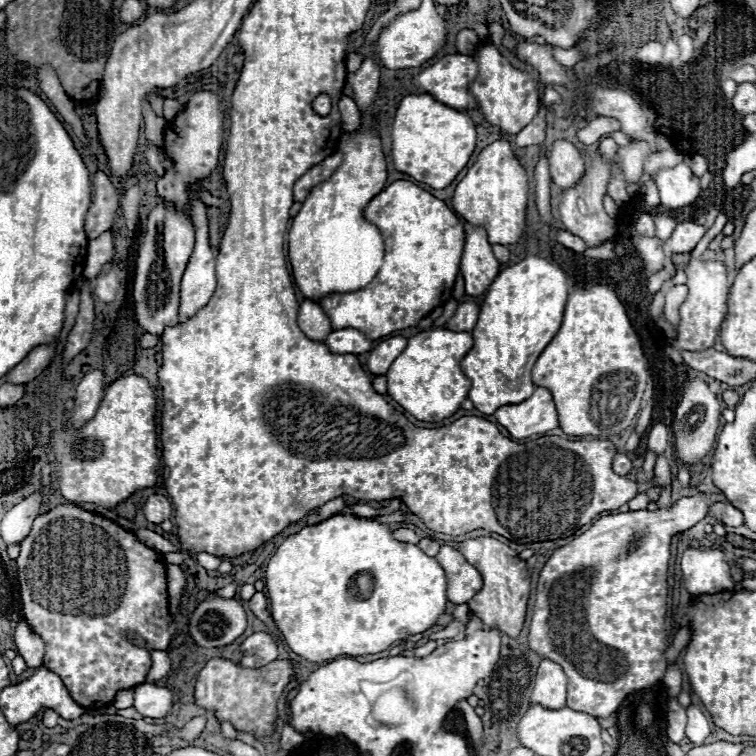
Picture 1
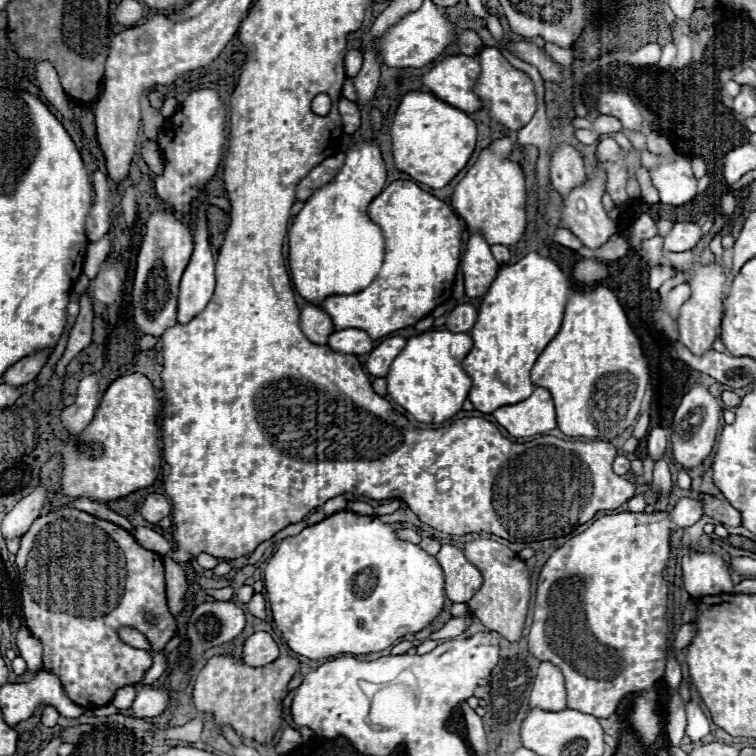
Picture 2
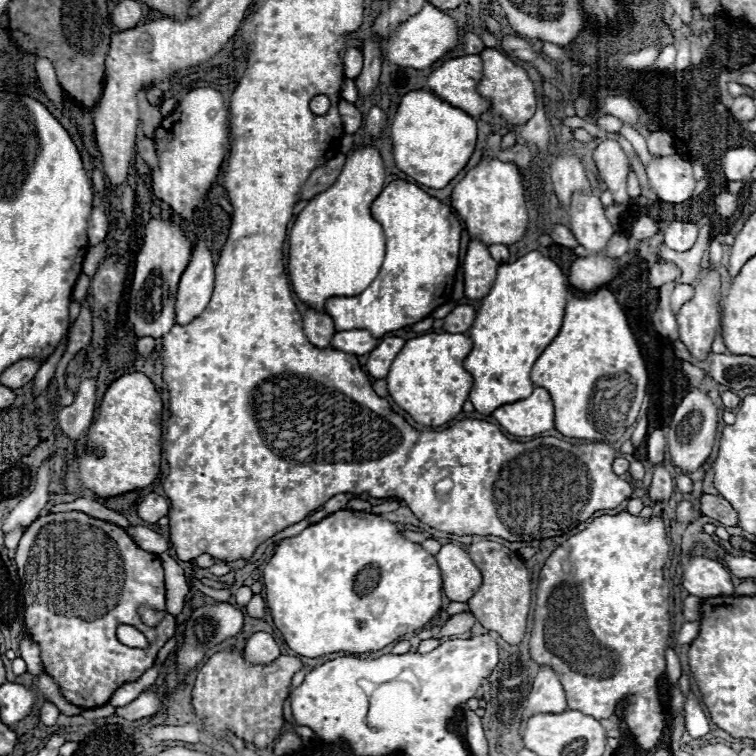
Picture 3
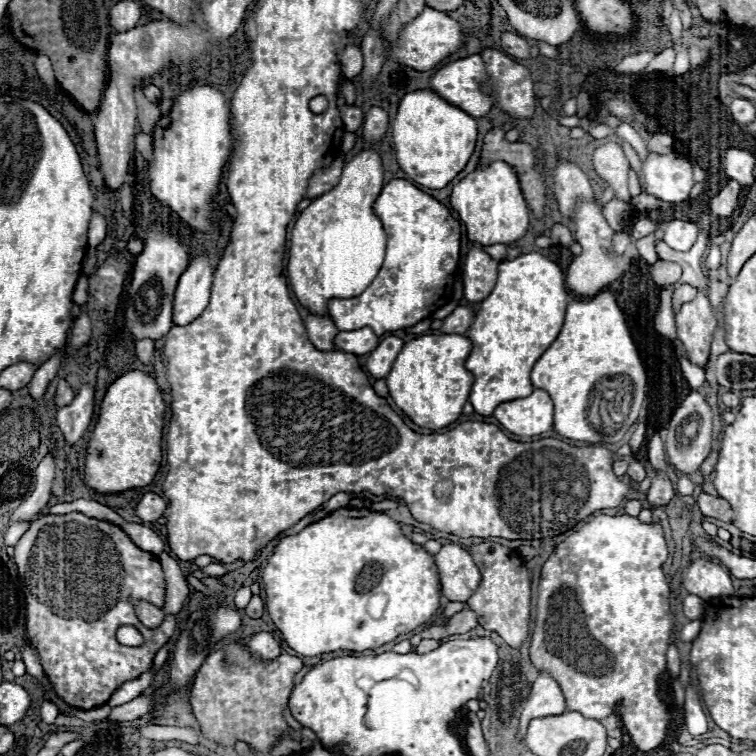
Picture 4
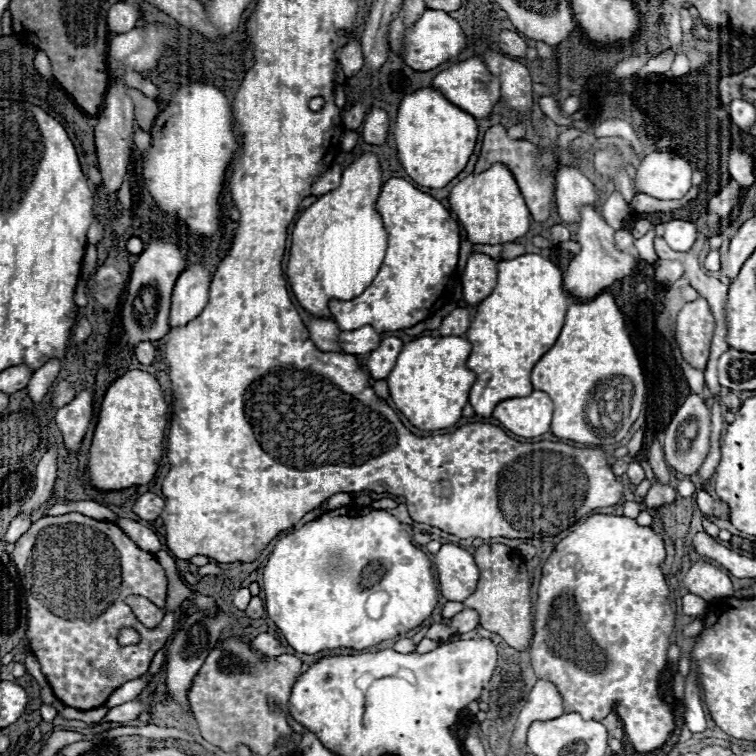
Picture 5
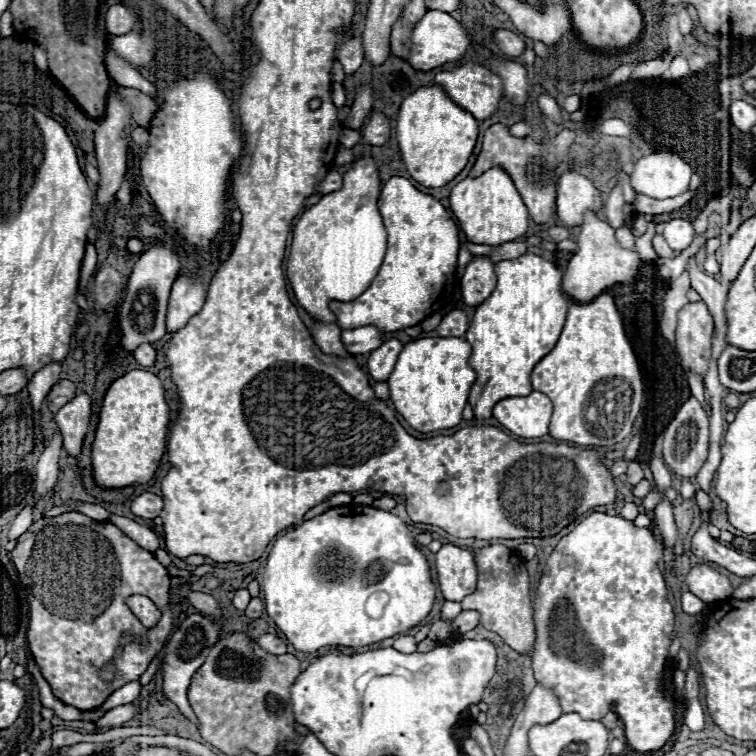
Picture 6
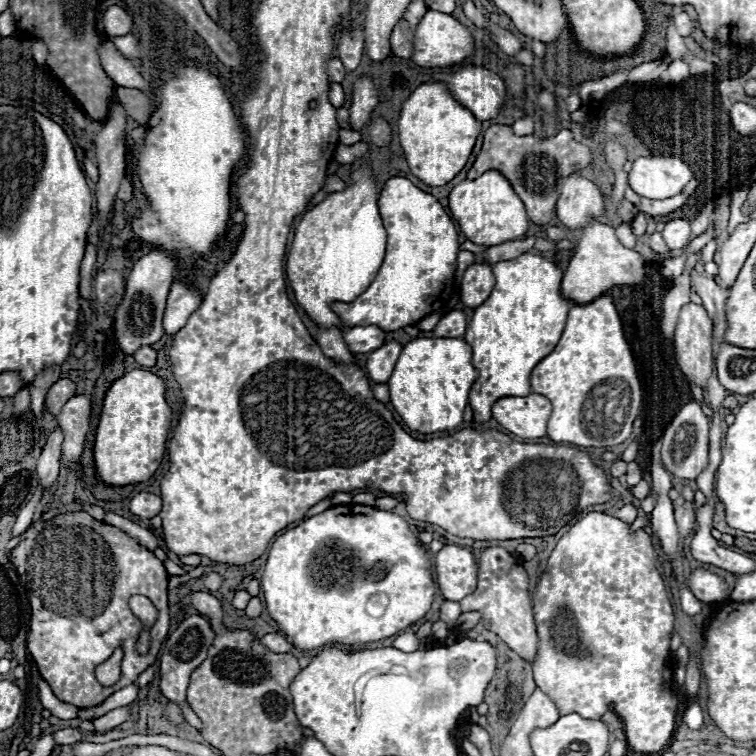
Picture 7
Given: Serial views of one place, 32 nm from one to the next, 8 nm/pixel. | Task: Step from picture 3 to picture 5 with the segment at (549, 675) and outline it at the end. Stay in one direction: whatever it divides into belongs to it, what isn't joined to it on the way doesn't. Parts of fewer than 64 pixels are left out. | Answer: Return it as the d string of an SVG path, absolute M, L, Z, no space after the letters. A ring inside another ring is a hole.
M538 680L528 696L526 706L522 708L516 730L512 736L512 748L518 754L526 752L526 732L534 720L550 720L564 714L564 704L560 698L560 692L556 690L556 684L550 680Z

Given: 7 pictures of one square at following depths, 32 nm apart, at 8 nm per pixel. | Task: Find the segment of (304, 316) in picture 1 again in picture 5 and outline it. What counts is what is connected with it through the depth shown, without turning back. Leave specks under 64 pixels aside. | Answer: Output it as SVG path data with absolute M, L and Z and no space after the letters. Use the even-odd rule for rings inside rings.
M312 316L308 330L310 330L310 340L316 344L318 350L322 350L322 352L342 352L342 348L336 342L340 330L338 330L334 320Z

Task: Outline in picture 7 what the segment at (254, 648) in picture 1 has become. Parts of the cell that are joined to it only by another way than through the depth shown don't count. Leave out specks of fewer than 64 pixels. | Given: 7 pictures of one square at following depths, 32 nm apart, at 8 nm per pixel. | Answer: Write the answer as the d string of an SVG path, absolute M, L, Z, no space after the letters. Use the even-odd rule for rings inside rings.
M266 634L266 636L262 636L262 638L260 638L260 644L262 644L262 646L266 646L268 650L276 652L276 654L288 652L288 650L292 648L292 644L290 644L284 636L280 636L280 634Z

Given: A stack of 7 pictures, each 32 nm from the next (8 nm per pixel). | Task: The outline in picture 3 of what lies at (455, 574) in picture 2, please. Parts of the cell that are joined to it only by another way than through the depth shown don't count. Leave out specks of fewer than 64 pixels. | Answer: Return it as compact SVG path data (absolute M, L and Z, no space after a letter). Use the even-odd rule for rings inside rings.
M444 544L436 554L436 560L442 570L444 594L452 602L468 602L468 598L472 598L482 584L482 574L472 564L468 554L460 546Z

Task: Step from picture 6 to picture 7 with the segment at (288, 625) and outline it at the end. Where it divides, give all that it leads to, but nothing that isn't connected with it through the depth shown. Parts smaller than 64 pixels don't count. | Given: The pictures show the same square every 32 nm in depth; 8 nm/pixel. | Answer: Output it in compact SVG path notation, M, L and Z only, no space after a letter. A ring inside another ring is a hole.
M346 504L346 506L334 506L328 508L322 514L316 514L312 518L306 518L302 524L298 524L296 528L288 530L284 536L276 538L276 542L270 548L268 554L268 562L262 574L262 590L264 590L264 600L266 600L266 608L268 614L272 616L272 620L278 622L278 626L282 628L282 632L286 634L286 638L300 650L316 650L322 646L332 646L332 644L346 644L346 646L356 646L356 644L370 644L370 642L378 642L384 638L390 638L398 632L404 632L404 628L416 624L420 618L426 616L426 612L432 606L434 600L434 580L432 580L432 562L430 562L430 554L426 552L426 548L418 542L416 534L410 530L408 522L404 518L400 518L398 514L386 512L386 510L378 510L374 506L364 506L364 504Z

